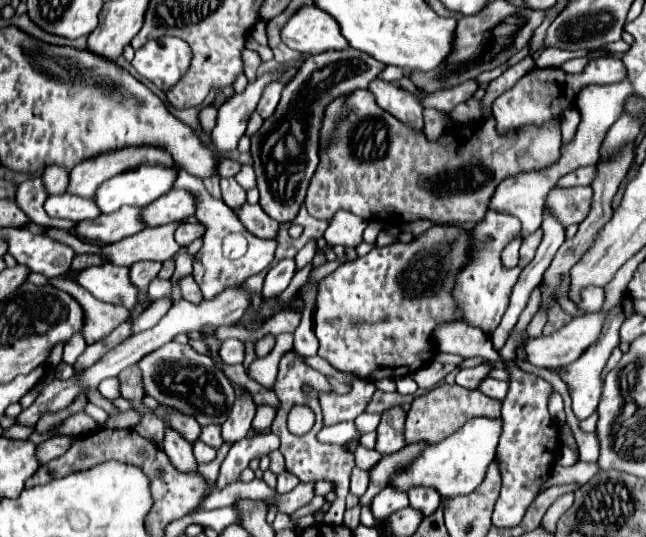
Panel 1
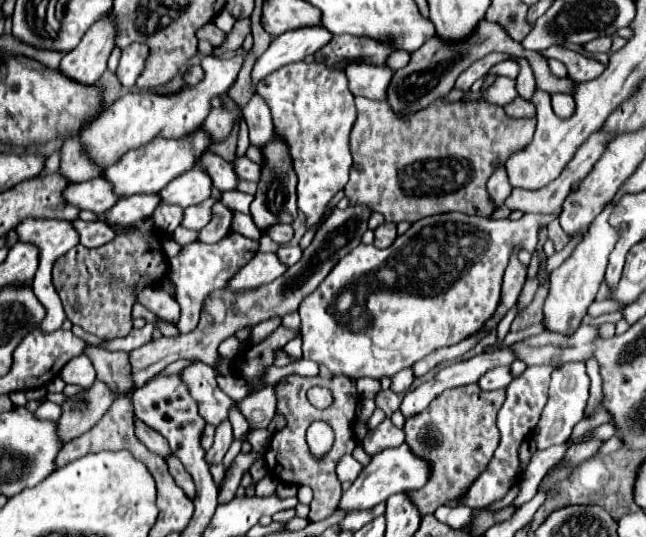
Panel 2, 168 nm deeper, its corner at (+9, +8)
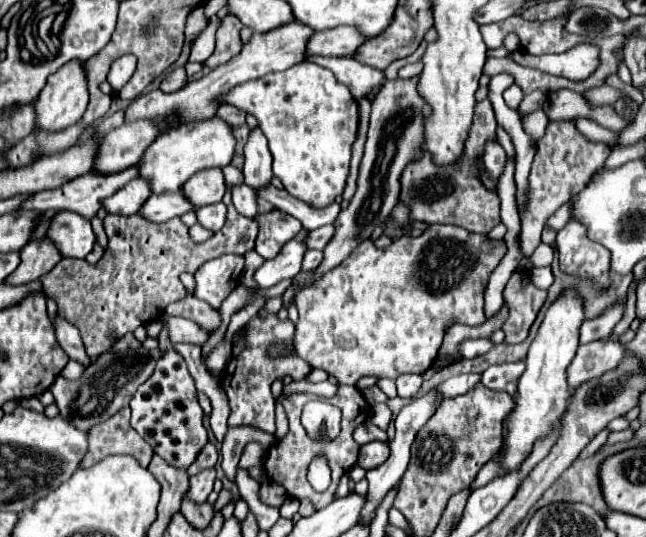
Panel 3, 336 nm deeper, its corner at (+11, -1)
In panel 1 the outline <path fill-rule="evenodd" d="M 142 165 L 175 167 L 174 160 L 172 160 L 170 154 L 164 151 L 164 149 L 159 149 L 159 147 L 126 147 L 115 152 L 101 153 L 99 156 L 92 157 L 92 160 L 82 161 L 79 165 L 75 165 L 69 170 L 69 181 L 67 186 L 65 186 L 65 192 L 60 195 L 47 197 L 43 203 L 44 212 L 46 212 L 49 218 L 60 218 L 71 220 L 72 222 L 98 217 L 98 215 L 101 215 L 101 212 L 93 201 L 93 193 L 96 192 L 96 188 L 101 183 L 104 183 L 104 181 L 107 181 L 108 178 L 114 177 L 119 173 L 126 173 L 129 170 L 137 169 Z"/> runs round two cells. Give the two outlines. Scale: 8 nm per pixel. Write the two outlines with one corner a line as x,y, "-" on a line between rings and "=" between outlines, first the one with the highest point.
141,146
126,147
118,149
115,152
101,153
101,155
92,157
92,160
82,161
79,165
73,166
69,170
69,181
65,186
65,193
69,196
83,197
84,199
93,199
93,193
96,192
101,183
108,178
114,177
119,173
126,173
129,170
137,169
142,165
163,165
164,167
175,167
174,160
170,154
159,147
=
65,192
47,197
43,208
49,218
60,218
72,222
85,221
101,215
93,199
69,196

